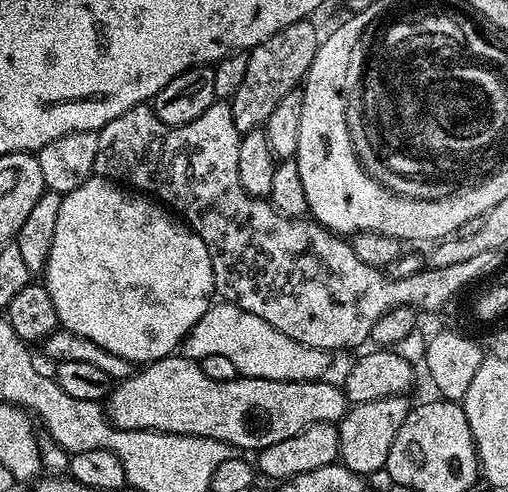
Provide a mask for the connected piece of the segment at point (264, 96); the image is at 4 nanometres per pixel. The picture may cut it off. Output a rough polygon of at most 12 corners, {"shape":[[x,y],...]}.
{"shape":[[304,19],[249,51],[230,100],[245,134],[305,79],[320,32]]}

